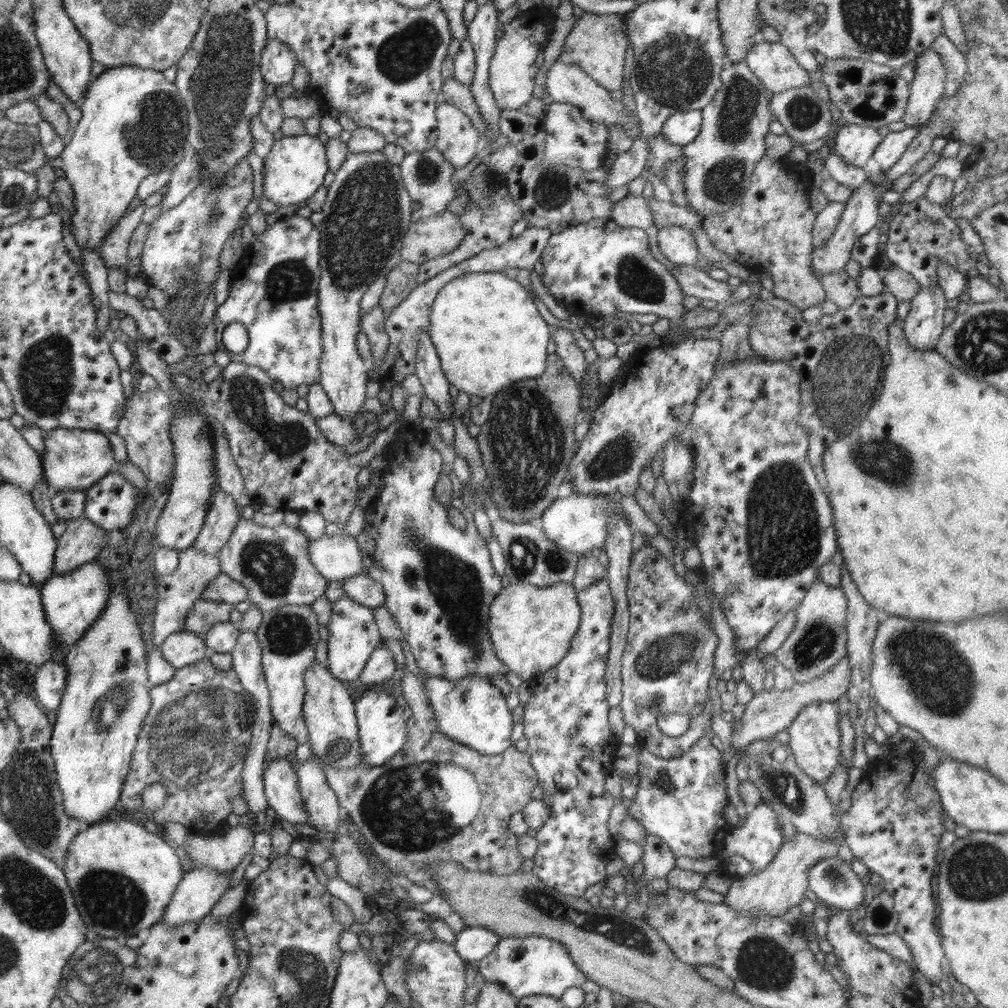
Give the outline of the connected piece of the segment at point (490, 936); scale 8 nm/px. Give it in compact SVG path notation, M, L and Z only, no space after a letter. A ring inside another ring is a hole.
M468 927L455 934L453 947L467 964L487 957L501 939L495 932L482 927Z

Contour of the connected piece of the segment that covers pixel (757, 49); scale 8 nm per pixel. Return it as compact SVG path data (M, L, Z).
M780 41L755 44L744 58L749 70L768 91L782 93L808 85L808 72Z

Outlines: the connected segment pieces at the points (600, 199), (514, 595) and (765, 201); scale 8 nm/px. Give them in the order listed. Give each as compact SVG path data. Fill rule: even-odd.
M501 110L500 120L498 121L499 133L503 134L517 151L517 159L512 170L505 174L505 185L507 186L512 201L524 211L523 219L527 222L527 228L546 228L550 229L553 234L559 233L562 229L568 228L584 222L592 220L610 221L610 213L612 213L613 203L609 195L609 188L606 186L605 178L607 171L596 169L593 171L585 171L580 168L572 168L568 165L552 164L542 167L541 160L545 154L542 149L546 148L546 138L543 128L543 117L534 118L528 116L525 110Z
M518 579L494 597L490 608L490 622L488 629L490 640L496 656L514 672L522 681L534 681L541 673L554 668L571 647L570 641L580 628L582 607L578 602L578 592L572 583L560 582L550 587L536 587L521 583Z
M765 154L754 167L751 186L741 204L722 214L708 213L704 221L707 237L718 250L725 252L749 270L768 272L774 281L771 291L775 296L791 302L802 311L821 305L827 299L820 279L813 273L811 265L812 229L816 221L816 214L810 205L812 182L812 172L806 167L806 163L792 162L787 156L772 158Z

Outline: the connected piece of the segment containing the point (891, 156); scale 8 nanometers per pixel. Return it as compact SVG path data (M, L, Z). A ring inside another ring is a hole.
M903 127L900 132L892 130L889 134L886 134L886 137L873 153L874 160L880 164L883 171L887 171L898 162L902 153L906 152L906 148L910 146L920 130L921 128Z

